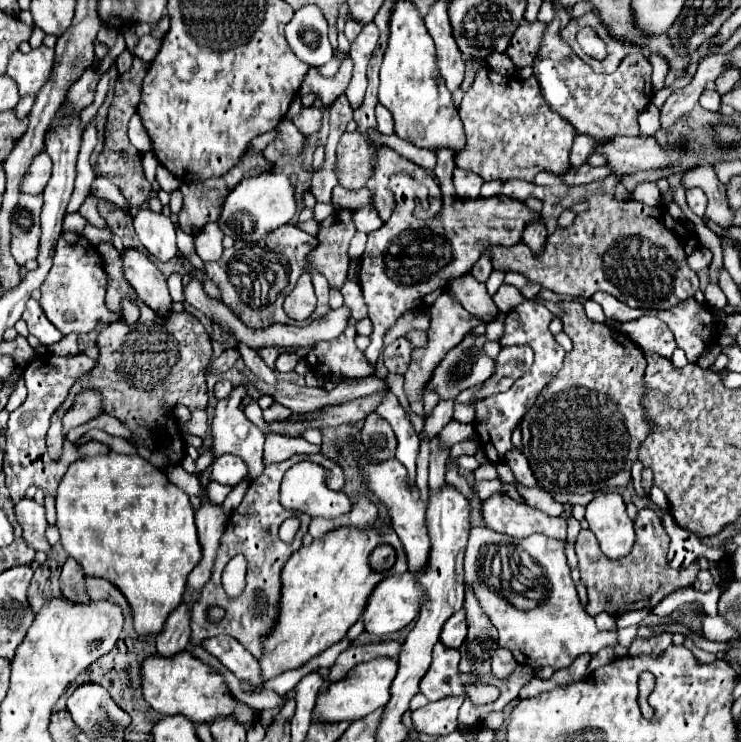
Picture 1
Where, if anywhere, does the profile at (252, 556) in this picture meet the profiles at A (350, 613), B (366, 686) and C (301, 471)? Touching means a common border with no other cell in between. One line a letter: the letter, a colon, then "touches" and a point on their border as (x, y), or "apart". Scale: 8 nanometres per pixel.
A: touches (279, 604)
B: apart
C: touches (325, 483)

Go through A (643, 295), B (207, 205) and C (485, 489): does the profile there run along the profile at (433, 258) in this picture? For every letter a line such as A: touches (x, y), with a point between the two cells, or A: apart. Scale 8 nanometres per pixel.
A: touches (502, 245)
B: apart
C: apart

